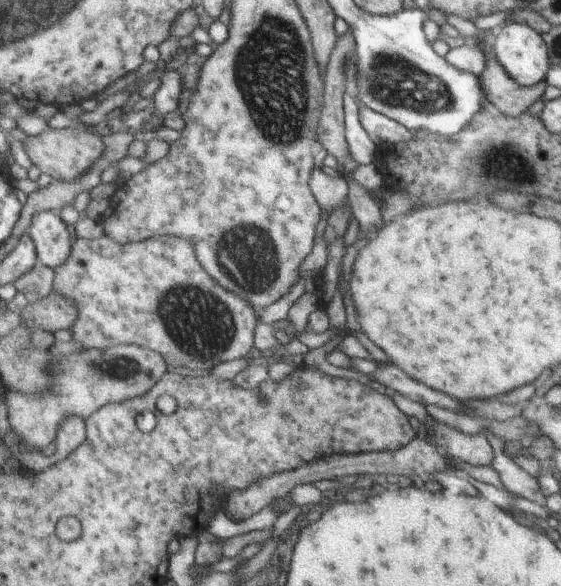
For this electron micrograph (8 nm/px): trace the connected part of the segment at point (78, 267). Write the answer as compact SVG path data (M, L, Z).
M103 236L100 239L85 240L78 239L72 248L72 255L68 258L64 265L56 268L54 278L54 290L76 302L79 307L80 315L78 321L70 329L73 333L74 340L82 344L88 349L105 350L119 345L137 345L140 347L149 347L150 349L160 352L165 360L168 361L169 367L185 366L190 369L202 370L203 372L211 370L213 366L221 364L221 362L229 362L229 360L239 360L239 358L247 358L249 352L255 344L255 326L257 326L257 316L255 310L248 301L237 296L234 292L223 288L221 284L217 284L201 266L201 262L197 260L195 245L182 238L172 236L151 237L146 241L131 243L128 245L119 244L111 237Z

